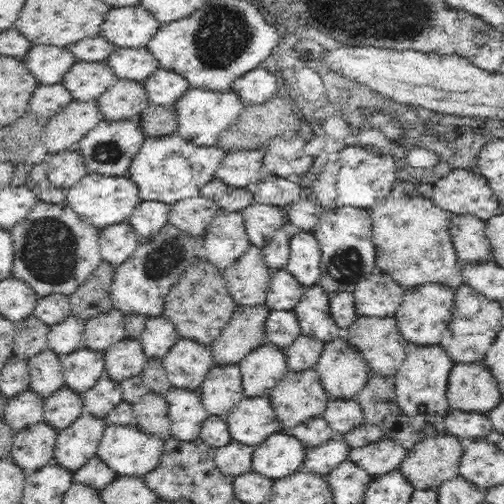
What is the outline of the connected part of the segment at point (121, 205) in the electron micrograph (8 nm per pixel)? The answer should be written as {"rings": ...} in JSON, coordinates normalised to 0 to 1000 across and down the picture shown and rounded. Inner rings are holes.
{"rings":[[[173,345],[155,365],[129,381],[129,397],[149,425],[163,437],[183,444],[196,458],[214,450],[256,440],[268,413],[284,397],[274,387],[274,371],[250,351],[222,351],[200,345]]]}

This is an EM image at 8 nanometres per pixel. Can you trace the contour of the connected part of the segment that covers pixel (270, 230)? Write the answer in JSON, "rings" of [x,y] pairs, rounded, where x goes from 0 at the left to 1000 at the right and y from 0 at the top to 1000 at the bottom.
{"rings":[[[500,401],[476,421],[498,482],[518,494],[565,446],[554,409]]]}

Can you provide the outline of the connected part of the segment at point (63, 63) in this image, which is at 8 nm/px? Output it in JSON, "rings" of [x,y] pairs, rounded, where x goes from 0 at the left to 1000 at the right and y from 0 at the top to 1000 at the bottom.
{"rings":[[[63,91],[52,107],[52,135],[73,169],[123,165],[125,153],[149,125],[147,109],[135,95],[107,91]]]}

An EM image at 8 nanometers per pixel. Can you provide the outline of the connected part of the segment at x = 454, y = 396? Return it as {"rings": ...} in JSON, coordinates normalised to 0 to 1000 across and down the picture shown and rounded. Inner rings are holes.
{"rings":[[[905,722],[889,746],[885,794],[893,813],[968,817],[992,794],[984,754],[940,722]]]}

